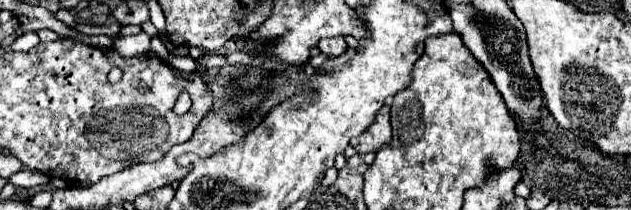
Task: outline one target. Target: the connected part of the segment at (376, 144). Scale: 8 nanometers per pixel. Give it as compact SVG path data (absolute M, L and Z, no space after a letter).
M382 107L380 113L376 113L376 121L368 131L364 131L360 137L354 137L350 145L360 151L360 153L370 153L378 151L384 145L392 141L392 127L390 127L390 107Z

